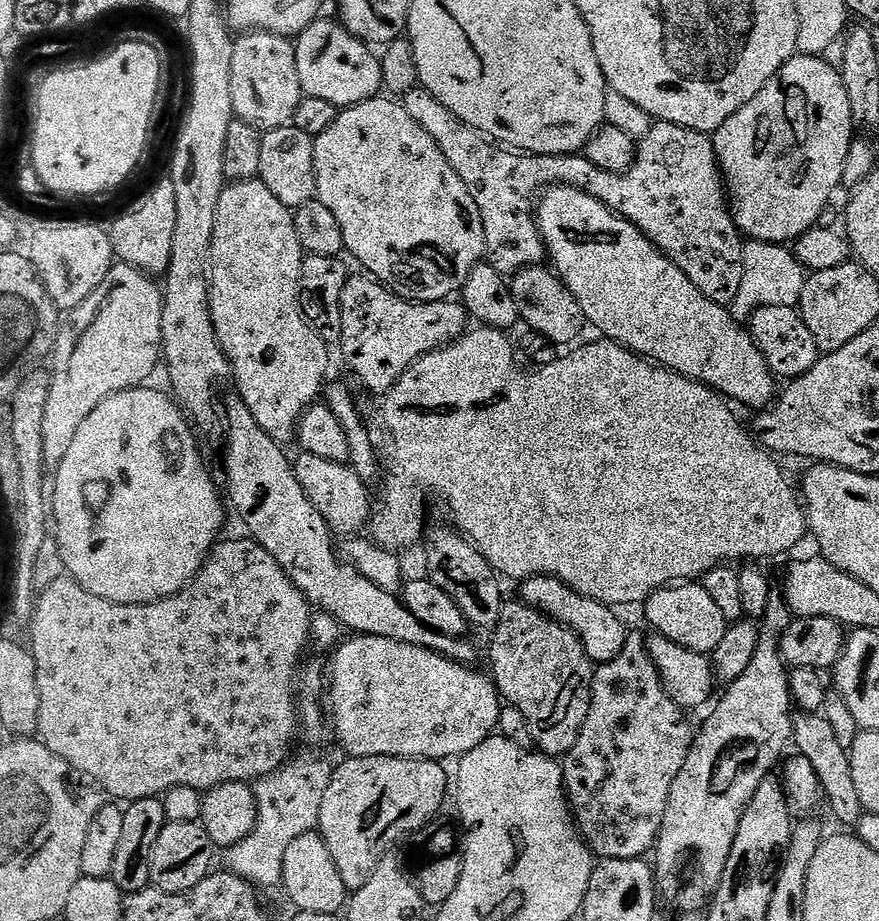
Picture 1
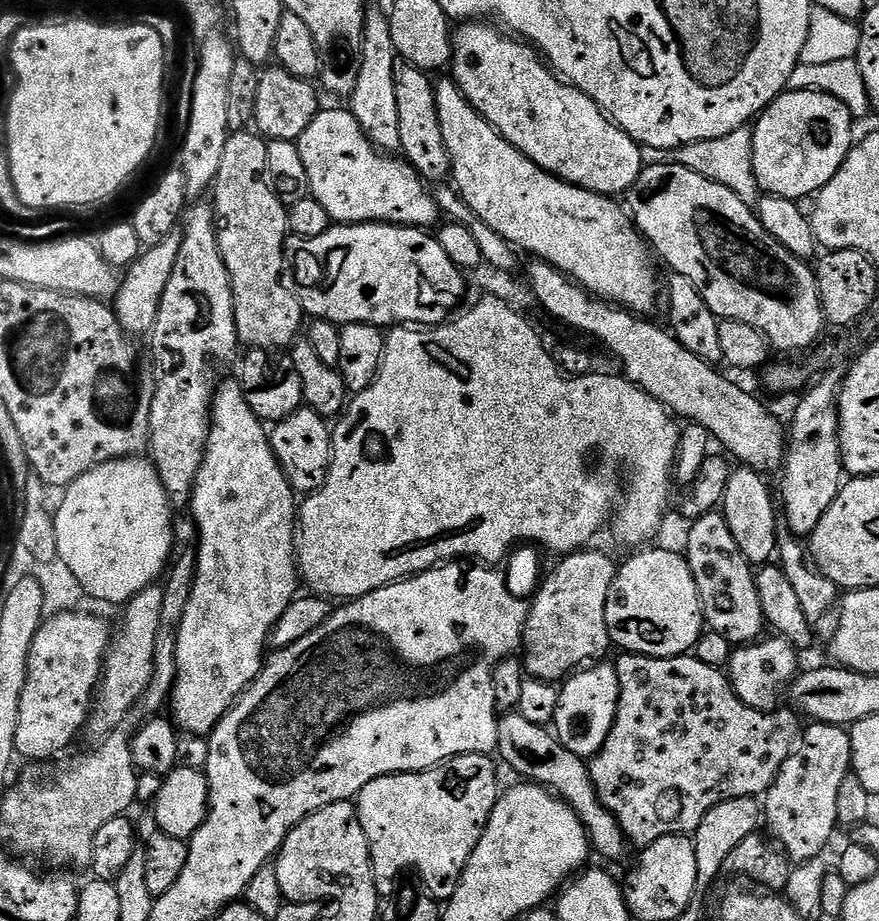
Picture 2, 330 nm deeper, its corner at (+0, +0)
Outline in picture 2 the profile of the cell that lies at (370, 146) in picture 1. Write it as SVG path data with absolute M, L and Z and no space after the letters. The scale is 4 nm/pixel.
M325 107L306 126L306 130L298 141L302 163L306 166L308 190L318 202L322 202L326 214L336 224L404 224L407 228L431 229L436 219L441 219L440 207L436 205L435 195L427 192L425 181L409 166L403 158L393 158L380 149L375 148L366 138L362 126L354 118L354 114L347 107Z

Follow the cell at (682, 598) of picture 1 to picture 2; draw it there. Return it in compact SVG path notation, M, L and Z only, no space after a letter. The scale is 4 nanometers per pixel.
M652 548L637 551L625 564L616 569L614 582L608 587L606 598L606 626L608 639L628 654L670 658L691 653L706 631L702 606L698 598L698 586L694 574L690 574L687 555L668 548Z

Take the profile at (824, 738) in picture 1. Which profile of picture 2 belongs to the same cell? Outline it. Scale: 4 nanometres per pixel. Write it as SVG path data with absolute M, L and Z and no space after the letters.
M713 510L691 521L688 541L683 551L688 558L690 574L698 586L698 598L702 606L705 625L711 631L722 634L729 645L754 644L765 635L766 621L762 614L762 602L758 599L754 566L742 554L730 526L726 526L723 511Z

